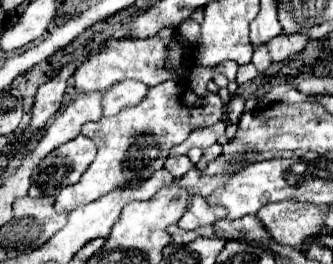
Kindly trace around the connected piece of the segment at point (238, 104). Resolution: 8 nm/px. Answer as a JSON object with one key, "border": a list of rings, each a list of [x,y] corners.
{"border":[[[242,96],[230,98],[230,102],[226,104],[226,120],[228,120],[230,124],[236,124],[236,122],[240,120],[242,112],[244,112],[244,98],[242,98]]]}

